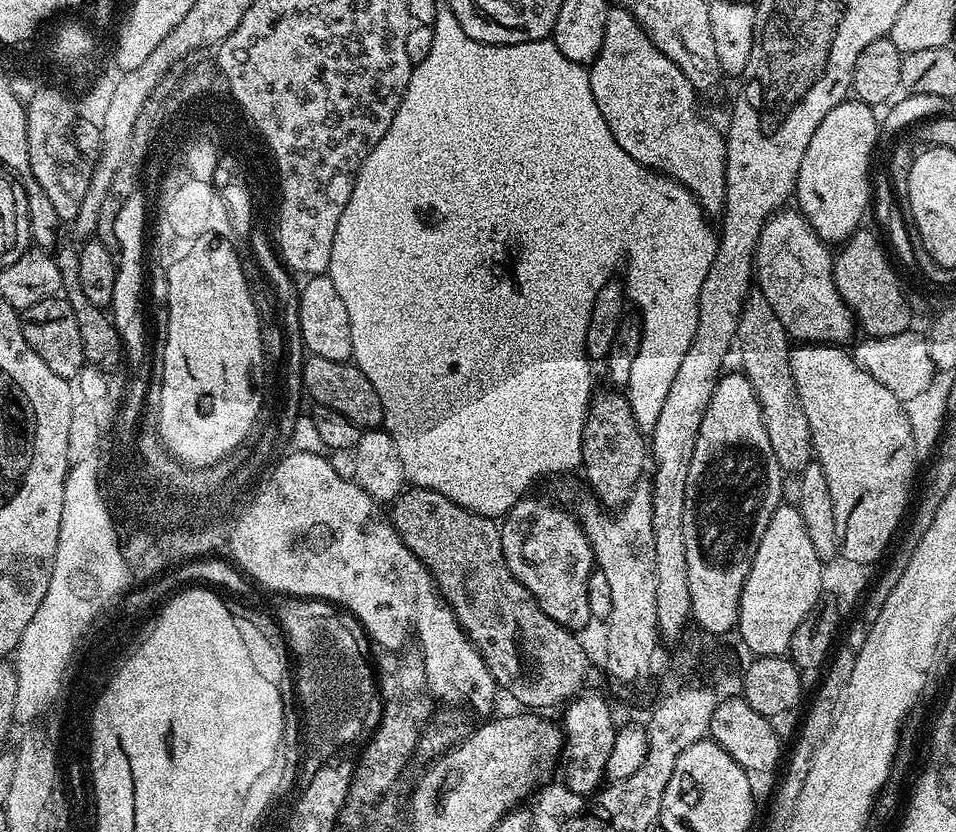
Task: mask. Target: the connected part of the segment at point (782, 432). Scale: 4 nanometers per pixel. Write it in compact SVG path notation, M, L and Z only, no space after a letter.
M759 290L749 291L744 300L742 314L738 318L735 351L740 351L740 364L744 377L750 382L762 412L762 422L766 426L766 438L770 438L770 450L774 450L774 458L778 466L788 474L799 474L807 464L813 463L812 439L810 438L810 422L806 422L806 414L802 410L802 402L796 393L792 378L792 367L788 362L790 355L790 337L788 331L778 322L778 314L770 310L770 302Z

